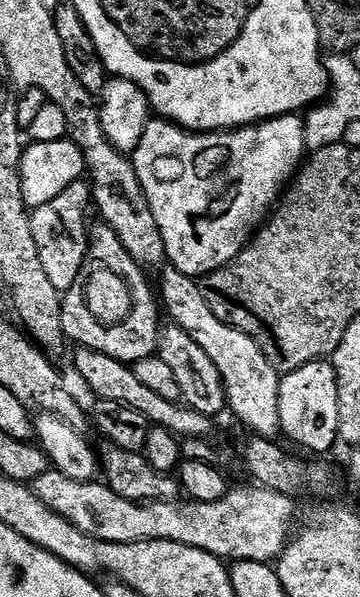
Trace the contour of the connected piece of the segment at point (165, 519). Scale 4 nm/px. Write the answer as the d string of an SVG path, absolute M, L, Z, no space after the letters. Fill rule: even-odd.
M49 468L38 480L31 482L30 488L38 495L38 499L42 499L42 503L46 503L46 507L99 541L173 541L232 563L275 562L290 540L292 516L296 513L296 505L292 502L295 500L289 494L259 487L229 488L228 493L214 503L191 499L184 499L181 505L176 499L148 499L141 503L118 495L107 483L66 479L66 475L57 469Z

